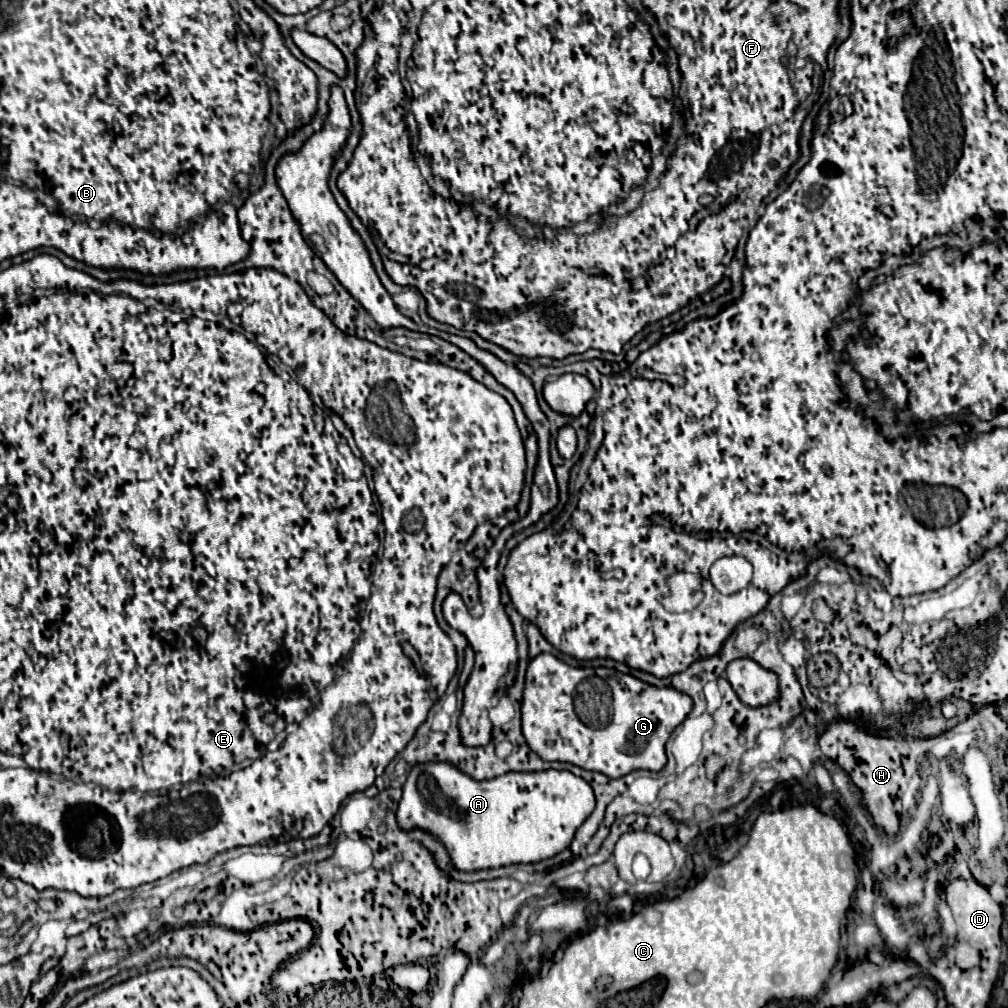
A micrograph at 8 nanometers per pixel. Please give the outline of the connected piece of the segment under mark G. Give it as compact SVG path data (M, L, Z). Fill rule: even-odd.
M540 653L526 671L526 689L522 703L522 731L544 761L566 761L608 777L622 777L636 769L660 771L666 765L664 745L670 733L686 719L692 699L672 687L652 687L632 675L616 669L576 669L550 653ZM590 675L602 677L612 689L612 719L604 727L588 727L574 713L572 693L576 685Z

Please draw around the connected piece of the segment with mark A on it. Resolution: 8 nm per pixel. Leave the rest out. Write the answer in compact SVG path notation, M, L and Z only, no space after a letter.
M448 761L416 763L402 787L404 795L398 807L398 825L402 829L426 829L434 833L450 851L452 863L460 871L478 871L512 863L536 863L564 851L576 829L594 811L594 791L570 771L540 771L540 773L504 773L492 781L476 781Z

